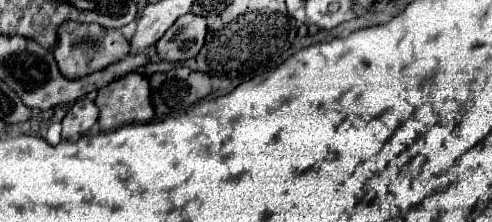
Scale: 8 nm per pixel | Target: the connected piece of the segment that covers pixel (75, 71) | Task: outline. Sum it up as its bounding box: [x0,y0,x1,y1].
[55,21,129,79]

